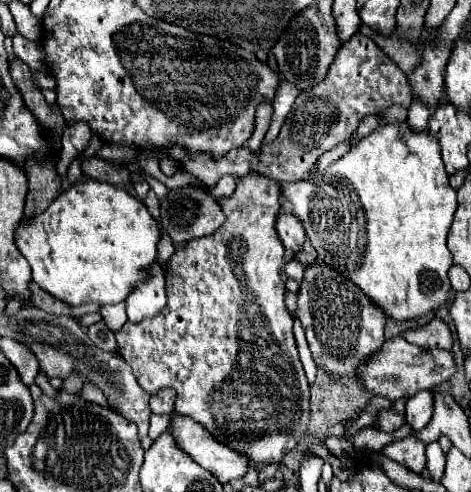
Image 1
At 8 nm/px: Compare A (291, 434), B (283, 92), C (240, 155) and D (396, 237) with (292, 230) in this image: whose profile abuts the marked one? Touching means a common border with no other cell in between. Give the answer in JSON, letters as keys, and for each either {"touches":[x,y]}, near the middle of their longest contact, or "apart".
{"A":{"touches":[279,235]},"B":"apart","C":"apart","D":{"touches":[301,224]}}

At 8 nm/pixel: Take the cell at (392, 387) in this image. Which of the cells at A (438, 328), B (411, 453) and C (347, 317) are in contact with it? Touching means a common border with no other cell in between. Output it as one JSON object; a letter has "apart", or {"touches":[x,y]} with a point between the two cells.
{"A":{"touches":[423,346]},"B":"apart","C":{"touches":[367,357]}}

